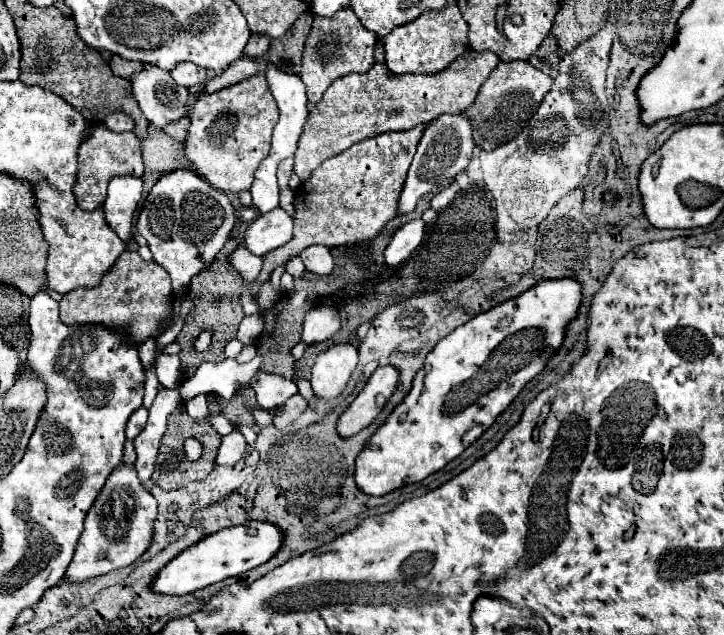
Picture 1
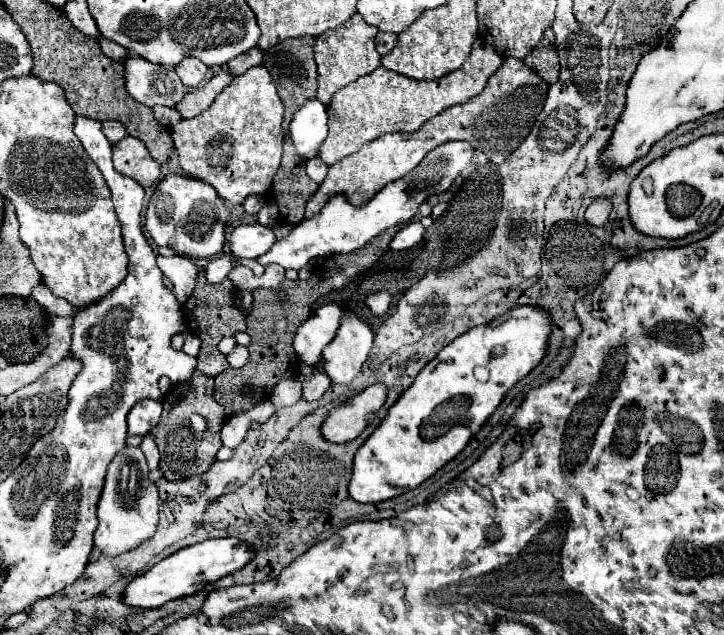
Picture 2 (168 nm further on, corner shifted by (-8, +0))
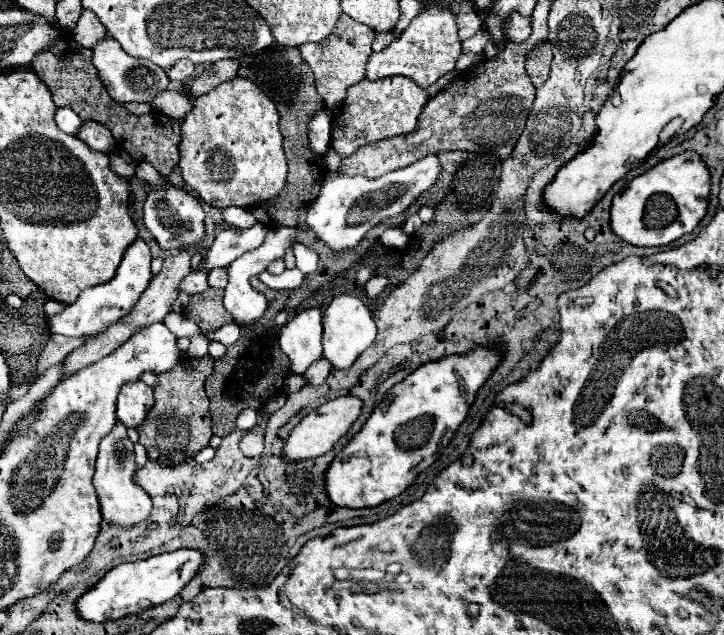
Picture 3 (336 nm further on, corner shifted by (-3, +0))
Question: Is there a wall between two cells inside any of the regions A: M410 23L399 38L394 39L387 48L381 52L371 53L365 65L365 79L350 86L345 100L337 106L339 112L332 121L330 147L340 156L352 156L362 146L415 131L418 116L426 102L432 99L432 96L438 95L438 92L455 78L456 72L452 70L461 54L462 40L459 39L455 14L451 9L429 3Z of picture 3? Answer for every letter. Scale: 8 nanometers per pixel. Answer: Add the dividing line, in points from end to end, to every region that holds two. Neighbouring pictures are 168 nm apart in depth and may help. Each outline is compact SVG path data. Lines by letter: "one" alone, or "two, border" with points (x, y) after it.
A: two, border (451, 71), (444, 73), (427, 88), (400, 74), (376, 80), (365, 79)

